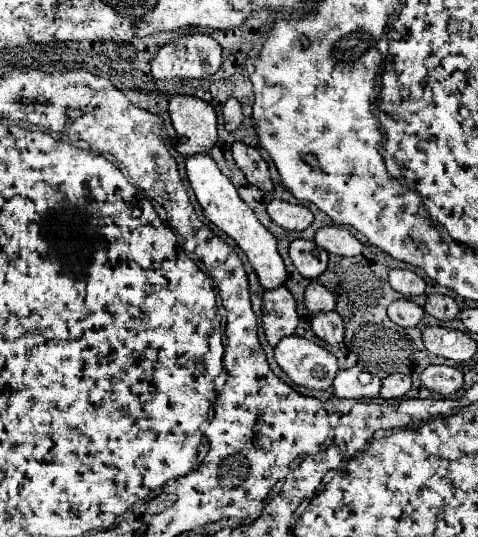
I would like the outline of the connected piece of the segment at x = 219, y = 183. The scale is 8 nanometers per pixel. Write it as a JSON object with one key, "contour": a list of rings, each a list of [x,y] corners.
{"contour":[[[209,154],[205,156],[189,156],[187,158],[187,178],[193,186],[193,192],[197,196],[197,202],[203,208],[203,214],[211,224],[215,224],[221,232],[231,236],[237,246],[245,252],[249,264],[253,266],[255,274],[259,276],[259,282],[265,290],[279,288],[287,280],[283,258],[277,252],[277,240],[271,236],[271,232],[257,220],[255,212],[239,198],[235,186],[227,180],[227,176],[217,168],[215,160],[211,160]]]}

